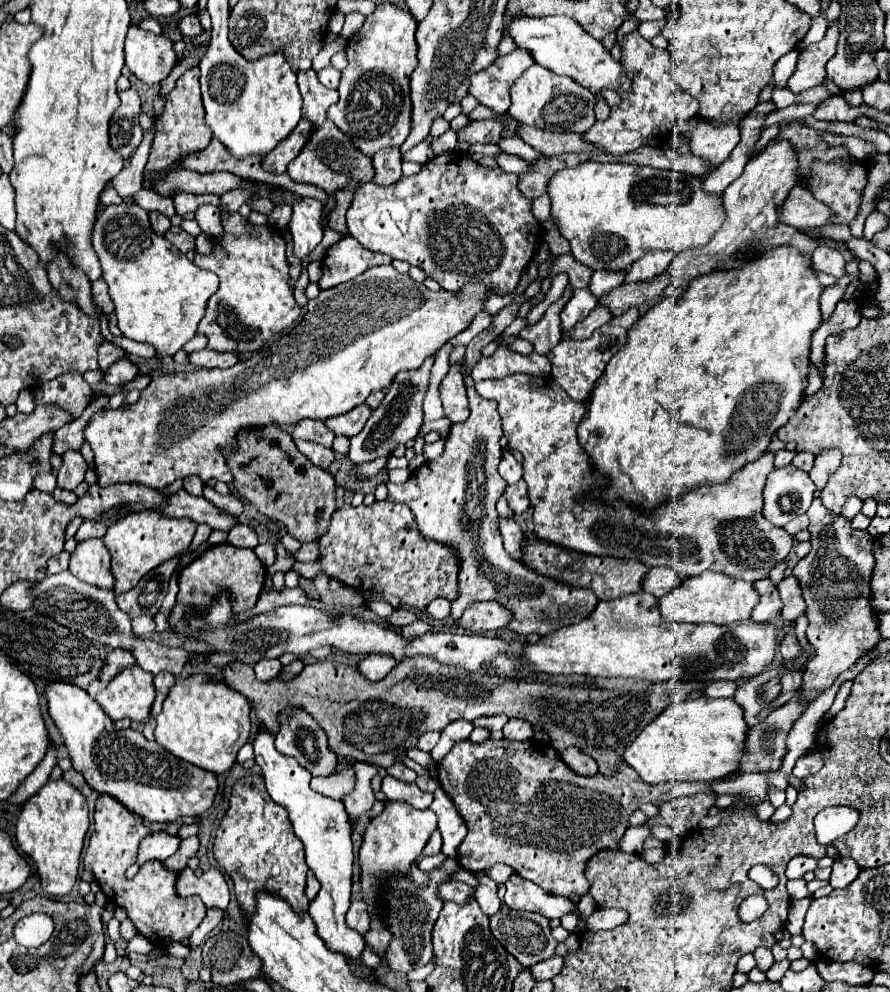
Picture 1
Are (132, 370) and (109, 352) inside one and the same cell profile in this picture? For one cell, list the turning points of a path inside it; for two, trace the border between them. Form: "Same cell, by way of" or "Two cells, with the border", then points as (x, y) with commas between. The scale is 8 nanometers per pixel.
Two cells, with the border (103, 373), (108, 370), (108, 367), (110, 367), (112, 363), (115, 363), (117, 360), (120, 359), (128, 358)

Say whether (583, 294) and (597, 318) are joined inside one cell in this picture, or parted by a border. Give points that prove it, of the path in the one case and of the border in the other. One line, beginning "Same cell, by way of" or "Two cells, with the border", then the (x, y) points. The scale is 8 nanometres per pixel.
Two cells, with the border (566, 336), (567, 334), (575, 330), (575, 328), (581, 322), (583, 322), (583, 320), (599, 304)

